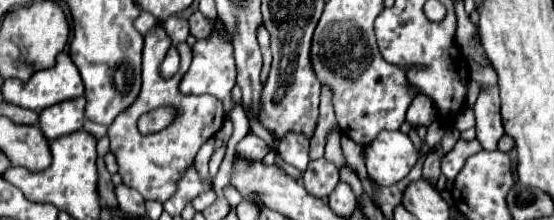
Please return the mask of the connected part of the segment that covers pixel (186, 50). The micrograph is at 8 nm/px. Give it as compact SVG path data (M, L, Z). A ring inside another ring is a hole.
M157 25L155 29L151 29L145 35L141 91L137 95L137 101L133 105L129 105L129 109L125 109L125 113L119 113L119 117L115 117L113 125L107 131L107 135L111 139L111 151L117 157L119 175L121 175L123 183L137 189L147 201L153 199L153 201L161 201L161 203L165 203L175 193L177 181L183 177L185 169L193 163L201 145L207 139L211 139L221 129L221 125L225 121L223 105L215 97L211 97L211 95L187 97L179 91L181 77L187 73L187 69L191 65L191 47L187 43L177 45L177 51L181 57L179 71L169 79L165 79L161 75L159 67L161 67L169 49L171 49L171 39L167 37L167 33L163 31L161 25ZM159 107L173 107L177 111L175 119L171 121L171 125L167 125L159 133L141 135L137 129L137 119L143 113L149 113L149 111L159 109Z

